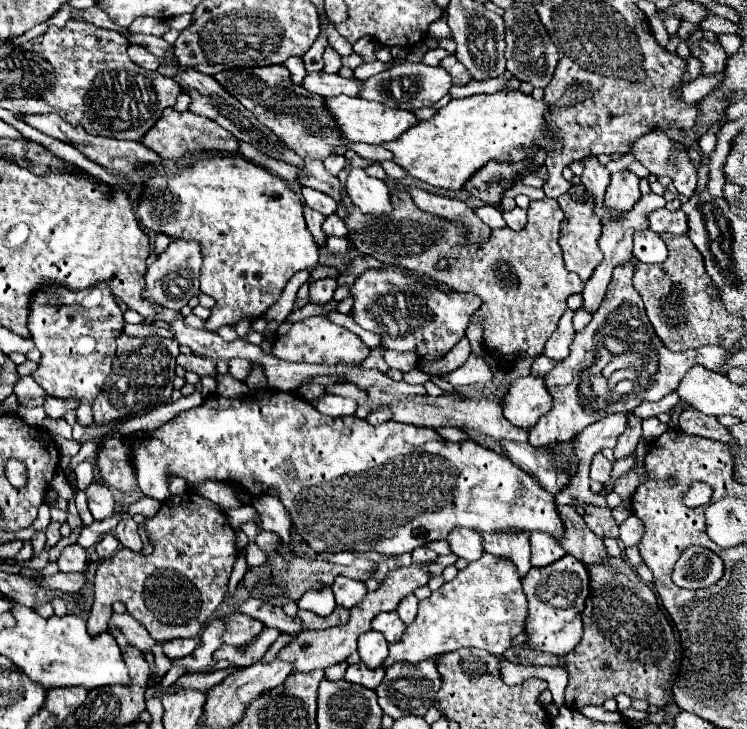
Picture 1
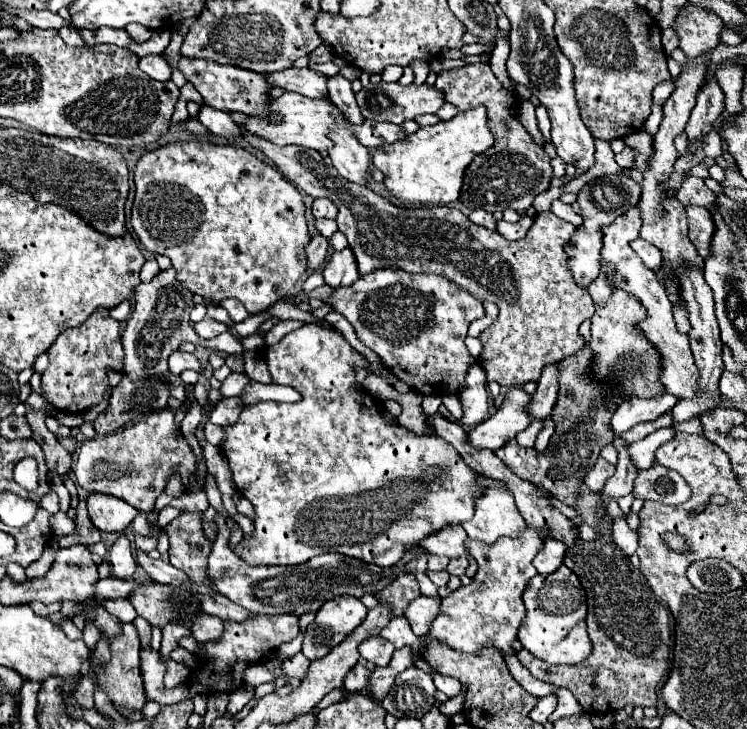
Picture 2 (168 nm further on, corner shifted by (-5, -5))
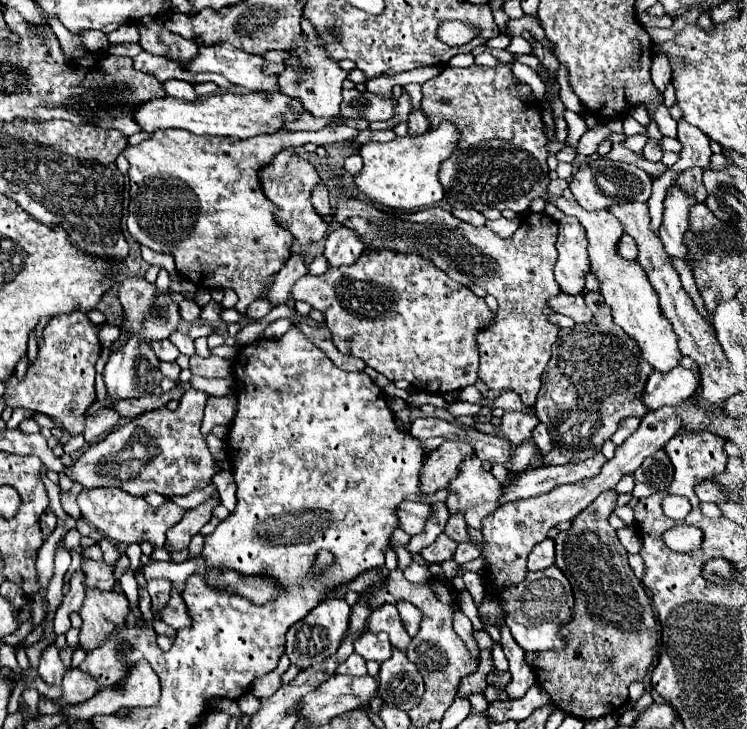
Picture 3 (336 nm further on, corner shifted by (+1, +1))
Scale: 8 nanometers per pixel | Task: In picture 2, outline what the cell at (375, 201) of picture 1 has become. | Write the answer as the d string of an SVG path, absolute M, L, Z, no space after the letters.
M332 129L330 141L334 147L328 151L328 157L332 159L332 165L338 169L338 173L358 185L366 185L368 165L370 165L370 153L360 143L354 141L354 135L348 133L348 129Z

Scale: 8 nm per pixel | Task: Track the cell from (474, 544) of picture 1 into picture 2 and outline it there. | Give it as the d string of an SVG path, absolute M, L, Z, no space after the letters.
M450 525L446 529L440 529L438 533L432 533L430 537L424 537L420 545L432 553L432 555L444 555L444 557L470 557L466 547L466 531L462 525Z

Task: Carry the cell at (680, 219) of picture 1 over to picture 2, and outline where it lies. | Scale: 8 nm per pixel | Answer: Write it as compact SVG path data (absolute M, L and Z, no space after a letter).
M686 207L690 223L690 241L698 249L698 255L706 259L710 253L710 237L714 237L714 221L710 221L708 207Z

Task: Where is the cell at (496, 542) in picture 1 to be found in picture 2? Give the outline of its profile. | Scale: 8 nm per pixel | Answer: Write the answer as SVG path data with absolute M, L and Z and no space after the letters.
M488 487L482 491L482 497L478 501L474 501L474 517L470 521L464 521L462 527L470 539L480 539L480 541L492 545L496 539L500 539L504 535L516 537L526 527L526 523L524 523L524 517L518 513L518 509L514 505L514 497L508 489Z

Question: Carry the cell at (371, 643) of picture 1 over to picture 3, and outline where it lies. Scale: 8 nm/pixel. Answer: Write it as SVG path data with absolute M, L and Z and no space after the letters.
M364 633L354 641L354 649L358 655L362 655L366 661L386 661L392 655L392 645L388 635L384 633Z

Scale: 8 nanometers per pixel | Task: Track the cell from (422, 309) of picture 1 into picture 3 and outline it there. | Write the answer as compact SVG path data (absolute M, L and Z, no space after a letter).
M376 249L376 251L364 251L360 255L360 259L354 263L354 265L348 265L348 267L332 267L328 269L324 275L320 277L314 277L314 275L304 275L302 279L298 279L292 287L292 293L290 293L296 301L306 301L310 303L314 309L322 311L324 317L326 317L326 327L330 329L332 333L332 341L334 345L338 347L340 353L346 353L346 355L354 355L354 357L360 357L364 359L364 363L368 367L374 367L378 373L382 373L384 377L388 377L390 381L398 381L398 379L404 379L408 381L416 391L424 391L424 393L436 393L436 395L446 395L450 391L458 391L462 387L468 387L468 385L474 385L478 375L476 375L476 369L478 369L478 347L476 347L476 333L482 329L482 327L488 327L494 323L494 315L492 311L486 307L484 299L476 297L468 287L452 281L442 269L434 267L430 261L426 259L420 259L418 255L400 255L400 253L392 253L392 251L386 251L386 249Z

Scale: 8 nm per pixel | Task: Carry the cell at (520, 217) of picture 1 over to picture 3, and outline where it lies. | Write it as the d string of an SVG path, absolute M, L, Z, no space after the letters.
M500 217L500 219L496 219L496 221L486 221L486 227L492 229L492 231L494 231L496 235L500 235L500 237L512 237L514 231L520 227L520 219L516 217L516 219L512 219L512 221L508 221L508 219Z

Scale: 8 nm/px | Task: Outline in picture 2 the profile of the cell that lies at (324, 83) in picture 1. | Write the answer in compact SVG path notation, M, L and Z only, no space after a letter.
M290 67L278 73L262 73L264 79L270 83L270 87L280 87L284 91L294 91L304 97L324 97L326 95L326 77L310 71L308 67L298 69Z

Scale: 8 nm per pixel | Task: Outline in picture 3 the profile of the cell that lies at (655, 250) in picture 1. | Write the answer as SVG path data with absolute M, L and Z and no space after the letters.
M622 235L622 239L620 239L620 243L618 243L618 251L620 251L620 255L624 255L624 257L628 257L628 259L636 259L638 257L638 247L636 247L636 241L630 237L630 235Z

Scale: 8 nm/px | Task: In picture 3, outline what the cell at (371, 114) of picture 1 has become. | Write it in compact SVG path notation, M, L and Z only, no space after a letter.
M218 93L204 97L200 101L182 101L174 97L164 97L156 99L154 103L144 103L140 111L136 111L136 121L144 131L156 131L156 129L166 129L166 127L176 127L176 129L186 129L196 135L222 135L222 137L232 137L232 139L250 139L256 135L264 133L278 133L286 129L286 123L294 123L300 119L304 113L304 105L300 99L290 99L290 95L282 93L246 93L246 95L236 95L236 93Z

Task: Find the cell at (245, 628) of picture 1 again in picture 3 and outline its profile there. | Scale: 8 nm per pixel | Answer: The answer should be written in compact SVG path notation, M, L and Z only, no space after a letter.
M176 587L172 589L170 603L162 611L162 621L172 625L174 629L184 629L184 627L192 625L192 617L188 613L188 607L180 595L180 589L176 589Z

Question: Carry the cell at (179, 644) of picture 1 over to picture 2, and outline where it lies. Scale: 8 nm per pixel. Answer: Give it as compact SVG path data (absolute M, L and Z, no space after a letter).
M170 621L164 629L162 629L162 647L160 653L162 655L170 655L172 649L178 647L178 639L190 635L190 631L184 625L178 625L176 621Z

